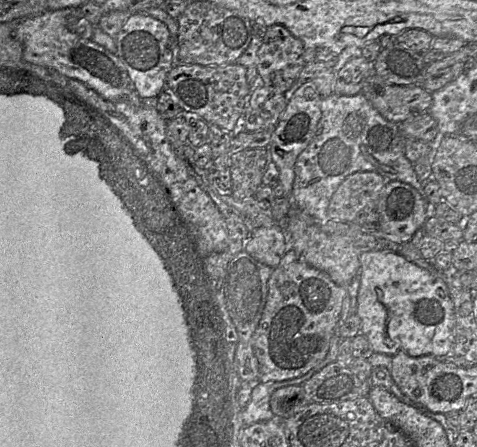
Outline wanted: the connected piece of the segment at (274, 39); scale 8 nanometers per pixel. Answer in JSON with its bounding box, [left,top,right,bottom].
[257,24,305,93]

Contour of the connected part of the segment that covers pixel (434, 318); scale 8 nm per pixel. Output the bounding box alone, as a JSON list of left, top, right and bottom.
[356,251,455,357]

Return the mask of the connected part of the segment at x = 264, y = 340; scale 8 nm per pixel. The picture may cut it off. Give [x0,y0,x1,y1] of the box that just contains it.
[253,248,346,382]

